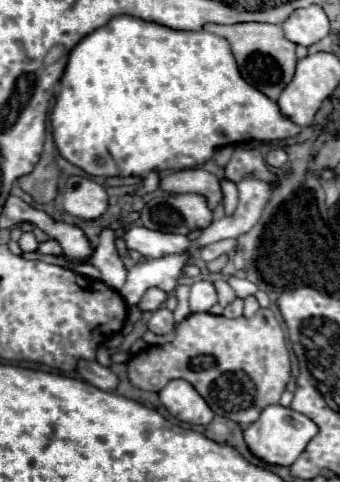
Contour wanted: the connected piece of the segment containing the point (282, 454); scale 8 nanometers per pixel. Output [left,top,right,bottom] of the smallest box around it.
[245,405,319,465]

